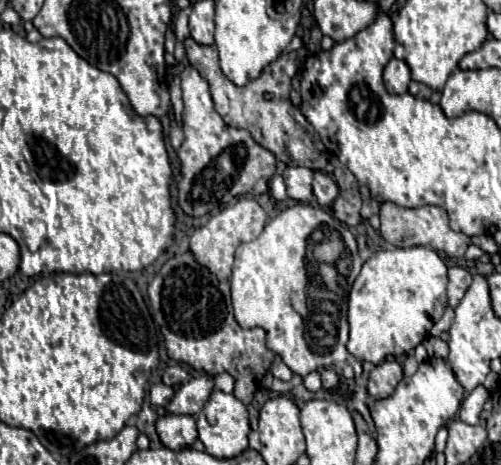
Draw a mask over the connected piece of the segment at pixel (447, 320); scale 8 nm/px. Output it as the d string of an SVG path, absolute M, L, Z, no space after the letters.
M447 307L441 319L433 325L429 332L430 335L439 337L441 333L448 331L453 323L454 316L454 310L451 307Z

